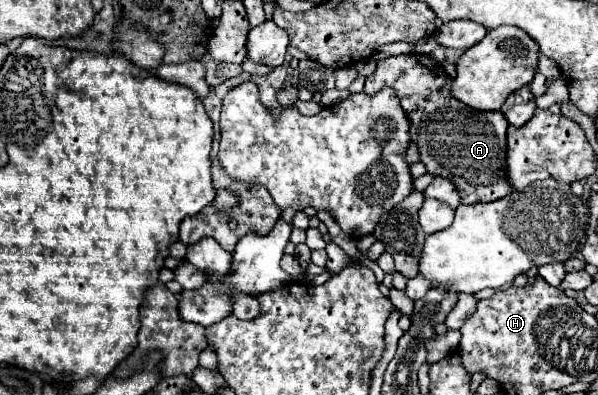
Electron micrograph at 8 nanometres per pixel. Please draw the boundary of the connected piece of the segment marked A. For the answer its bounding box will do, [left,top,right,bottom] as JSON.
[370,53,514,205]

